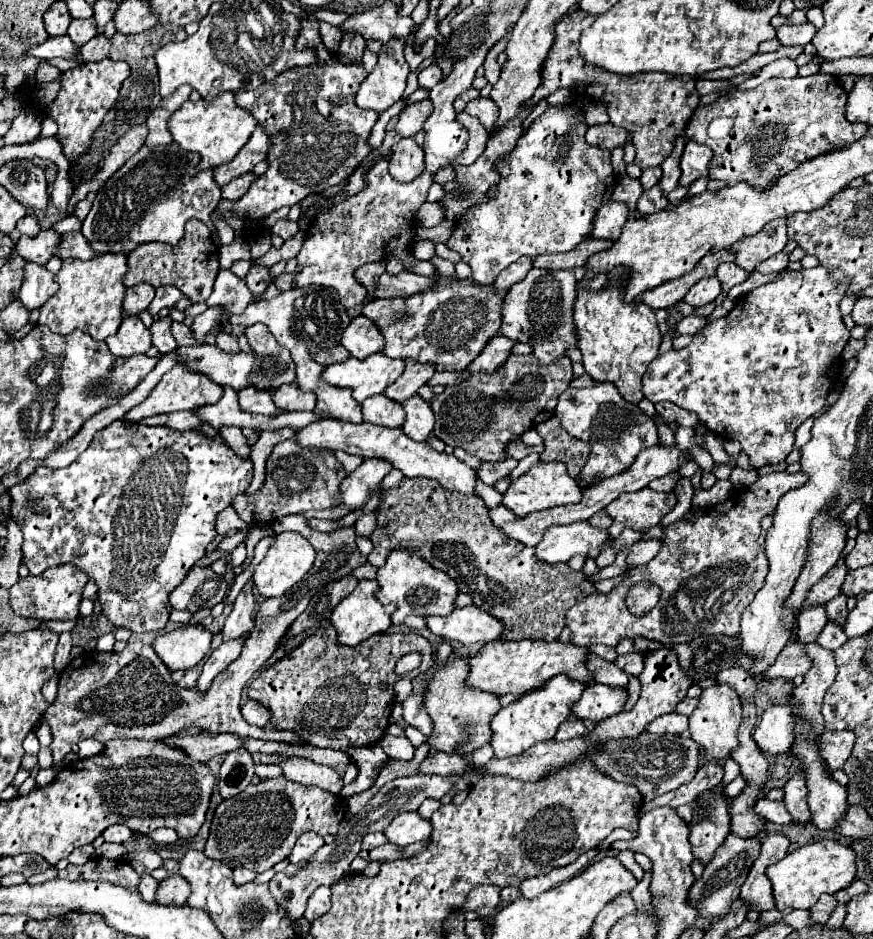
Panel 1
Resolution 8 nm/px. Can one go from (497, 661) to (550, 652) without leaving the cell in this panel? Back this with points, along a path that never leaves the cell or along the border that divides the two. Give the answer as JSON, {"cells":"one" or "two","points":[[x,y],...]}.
{"cells":"one","points":[[522,660]]}

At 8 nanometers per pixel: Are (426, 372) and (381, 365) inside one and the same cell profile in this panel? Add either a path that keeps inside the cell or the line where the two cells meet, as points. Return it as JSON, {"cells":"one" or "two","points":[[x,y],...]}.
{"cells":"two","points":[[384,392],[386,388],[389,388],[389,385],[392,385],[397,380],[397,377],[400,377],[403,374],[403,371],[405,370],[405,360]]}

